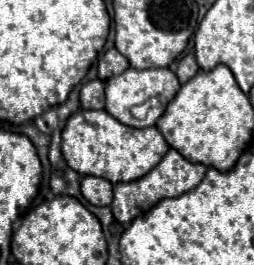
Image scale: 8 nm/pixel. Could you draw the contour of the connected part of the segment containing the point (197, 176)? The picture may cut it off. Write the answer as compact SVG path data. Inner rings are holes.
M170 147L170 151L162 157L162 161L144 177L130 181L130 183L116 183L114 185L114 201L110 205L112 215L128 225L132 219L136 219L138 215L144 215L144 211L148 211L152 205L156 205L160 199L166 197L176 197L182 195L184 191L190 191L192 187L196 187L196 183L200 183L200 179L206 175L206 167L202 163L192 163L188 159L184 159L176 149Z

